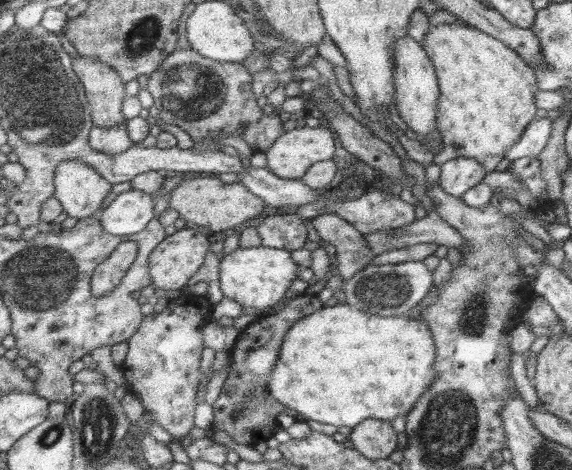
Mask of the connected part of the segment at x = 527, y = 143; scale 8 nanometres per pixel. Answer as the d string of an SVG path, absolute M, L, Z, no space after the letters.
M547 118L530 120L521 132L521 136L502 154L507 160L521 157L533 157L543 150L551 130L551 121Z

